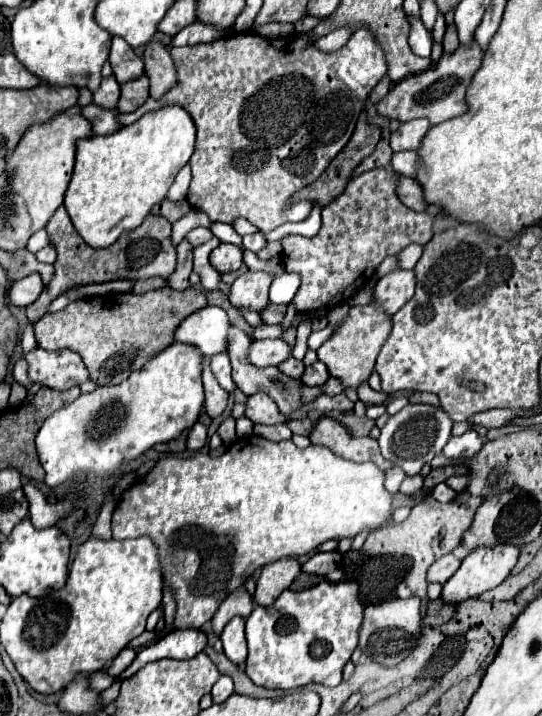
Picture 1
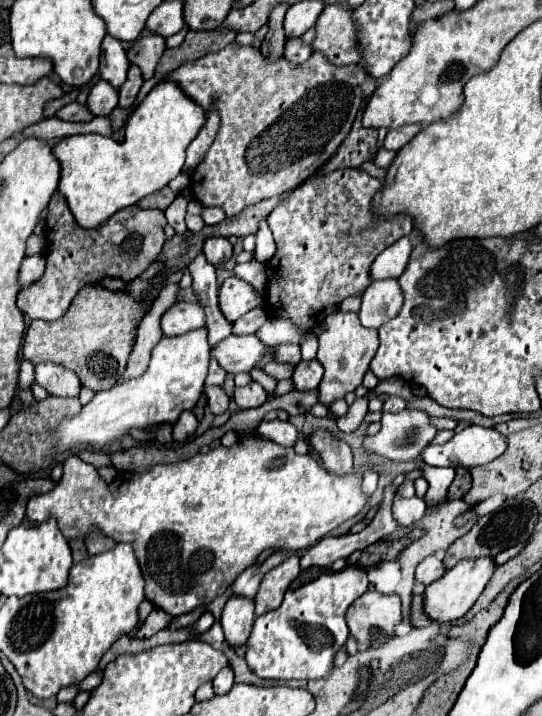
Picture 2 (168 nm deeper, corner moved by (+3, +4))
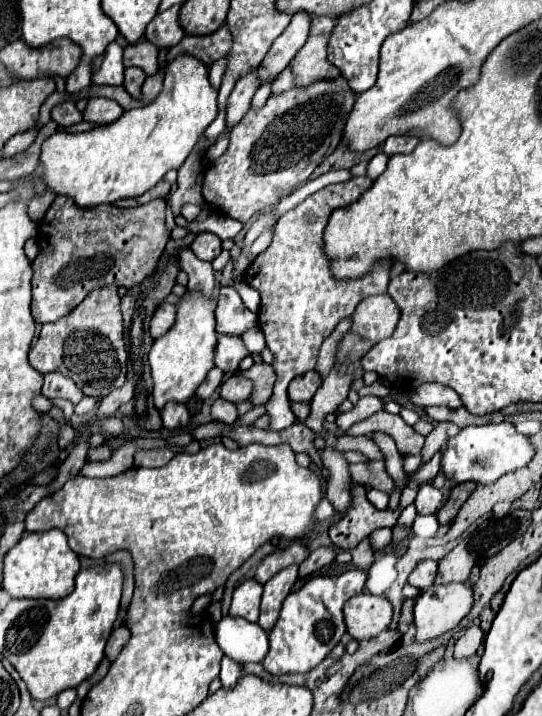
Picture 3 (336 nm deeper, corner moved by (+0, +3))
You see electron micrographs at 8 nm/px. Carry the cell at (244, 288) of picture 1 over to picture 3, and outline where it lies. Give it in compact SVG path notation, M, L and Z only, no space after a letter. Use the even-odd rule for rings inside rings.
M232 285L220 287L218 307L216 307L216 331L222 335L240 337L244 331L256 325L258 325L258 315L244 307L240 293Z

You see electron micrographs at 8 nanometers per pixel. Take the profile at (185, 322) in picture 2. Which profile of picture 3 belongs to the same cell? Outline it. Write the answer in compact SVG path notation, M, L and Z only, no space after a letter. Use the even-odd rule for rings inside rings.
M160 303L160 307L154 311L152 315L152 323L150 323L150 335L152 339L162 337L174 323L176 317L176 307L170 303Z

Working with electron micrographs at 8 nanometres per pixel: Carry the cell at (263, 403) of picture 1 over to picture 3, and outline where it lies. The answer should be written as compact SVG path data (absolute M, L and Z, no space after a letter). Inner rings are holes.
M232 375L220 385L220 397L232 403L248 401L250 393L252 393L252 381L242 375Z

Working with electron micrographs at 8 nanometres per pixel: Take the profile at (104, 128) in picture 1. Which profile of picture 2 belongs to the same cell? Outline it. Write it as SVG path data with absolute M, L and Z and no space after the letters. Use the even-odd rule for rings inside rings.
M71 102L63 106L55 116L67 122L91 122L93 120L93 112L85 104L79 104L79 102Z

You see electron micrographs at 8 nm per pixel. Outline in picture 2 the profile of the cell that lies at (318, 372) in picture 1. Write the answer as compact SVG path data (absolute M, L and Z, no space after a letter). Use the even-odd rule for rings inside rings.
M317 360L299 362L293 372L293 382L297 390L313 390L323 378L323 366Z

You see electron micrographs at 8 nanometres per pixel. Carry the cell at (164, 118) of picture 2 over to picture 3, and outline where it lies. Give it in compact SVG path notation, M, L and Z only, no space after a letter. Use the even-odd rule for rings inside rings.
M178 55L166 65L164 87L158 99L146 107L124 111L124 115L112 125L94 127L84 133L54 133L42 143L42 179L46 187L56 195L74 199L80 207L96 207L102 203L114 203L118 199L138 197L152 189L170 169L178 169L190 155L196 141L206 127L218 115L218 89L208 81L208 67L194 55Z

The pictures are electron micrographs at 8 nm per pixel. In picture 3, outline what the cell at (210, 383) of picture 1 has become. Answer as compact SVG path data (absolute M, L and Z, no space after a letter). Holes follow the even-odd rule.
M216 399L212 405L212 419L220 421L220 423L234 423L238 419L236 413L236 405L224 399Z

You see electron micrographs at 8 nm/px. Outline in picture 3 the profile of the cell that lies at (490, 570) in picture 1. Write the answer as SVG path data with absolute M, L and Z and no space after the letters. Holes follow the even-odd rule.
M468 583L432 585L414 607L414 643L432 641L452 631L472 609L472 587Z

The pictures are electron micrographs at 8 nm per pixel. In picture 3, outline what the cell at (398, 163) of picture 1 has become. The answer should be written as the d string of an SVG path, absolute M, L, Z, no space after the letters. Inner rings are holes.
M378 153L376 157L370 159L370 163L368 163L368 167L366 167L366 175L372 177L372 179L376 179L376 177L382 175L382 171L386 169L386 163L388 163L388 157L386 157L384 153Z

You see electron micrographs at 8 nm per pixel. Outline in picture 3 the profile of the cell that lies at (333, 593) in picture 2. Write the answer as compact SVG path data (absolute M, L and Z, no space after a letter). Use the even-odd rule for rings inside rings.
M354 569L338 577L312 577L304 583L302 589L292 591L282 605L282 613L274 629L268 633L270 651L262 661L262 665L274 675L312 671L316 663L320 663L346 633L342 607L350 597L364 591L366 577L368 577L366 571Z

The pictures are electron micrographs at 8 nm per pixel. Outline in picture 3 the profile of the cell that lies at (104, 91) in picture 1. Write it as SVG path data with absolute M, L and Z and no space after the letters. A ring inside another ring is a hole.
M90 97L88 107L84 111L84 121L94 123L94 125L108 125L120 119L122 113L124 109L116 101L106 99L106 97Z

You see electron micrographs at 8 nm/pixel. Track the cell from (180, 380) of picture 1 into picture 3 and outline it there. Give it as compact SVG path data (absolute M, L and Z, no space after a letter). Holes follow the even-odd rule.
M186 291L182 299L176 303L176 323L168 333L154 341L150 349L150 367L152 367L152 397L154 405L160 409L166 401L186 403L196 387L206 379L206 373L214 367L214 351L216 351L216 331L214 331L214 309L216 303L208 303L200 291Z

